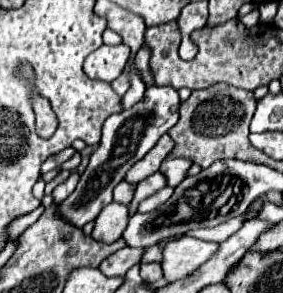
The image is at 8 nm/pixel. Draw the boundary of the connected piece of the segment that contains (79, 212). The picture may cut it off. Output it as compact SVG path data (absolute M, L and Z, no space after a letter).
M152 86L146 88L144 100L132 106L130 110L124 110L120 114L112 114L106 118L102 126L102 140L94 154L90 156L90 162L80 176L78 188L62 202L62 216L70 218L74 226L84 226L86 222L96 220L100 210L112 202L112 190L116 184L120 184L126 176L126 172L142 160L154 146L156 142L178 122L178 92L170 86Z

